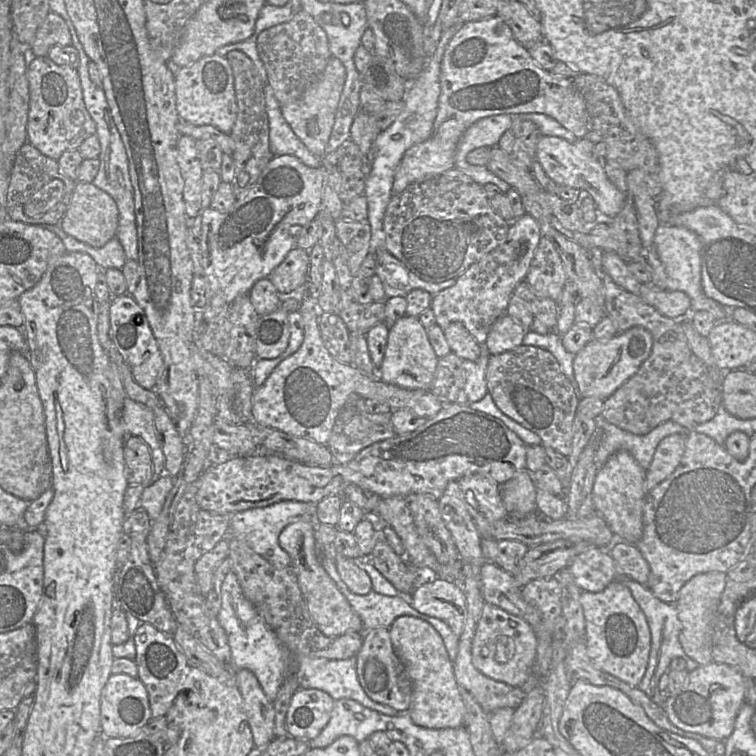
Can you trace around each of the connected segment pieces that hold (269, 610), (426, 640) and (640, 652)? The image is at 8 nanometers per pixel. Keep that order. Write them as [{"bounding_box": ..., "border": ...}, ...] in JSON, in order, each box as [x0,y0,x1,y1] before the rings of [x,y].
[{"bounding_box":[227,538,363,737],"border":[[[238,538],[227,539],[229,544],[228,558],[232,571],[236,574],[245,598],[252,604],[266,625],[275,633],[285,649],[288,659],[288,672],[273,702],[276,737],[288,736],[285,729],[286,714],[293,695],[300,689],[296,659],[300,656],[344,660],[355,657],[363,643],[362,633],[347,633],[337,637],[323,634],[312,620],[306,602],[302,596],[298,579],[293,568],[277,568],[263,556],[255,552],[244,541]]]},{"bounding_box":[388,616,465,729],"border":[[[401,616],[388,628],[393,649],[406,668],[413,685],[411,705],[406,712],[412,721],[421,727],[431,729],[465,727],[465,709],[461,688],[453,670],[453,661],[449,658],[443,639],[428,622],[413,616]]]},{"bounding_box":[582,580,651,687],"border":[[[621,580],[611,582],[603,591],[582,591],[587,654],[595,668],[638,687],[648,666],[651,632],[646,617]]]}]

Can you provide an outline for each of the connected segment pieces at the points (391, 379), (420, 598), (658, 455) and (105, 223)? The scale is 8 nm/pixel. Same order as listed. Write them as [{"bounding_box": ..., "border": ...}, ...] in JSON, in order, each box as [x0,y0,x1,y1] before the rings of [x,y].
[{"bounding_box":[377,316,439,390],"border":[[[404,316],[389,326],[384,358],[377,368],[380,380],[406,389],[428,390],[439,358],[429,342],[426,328],[413,316]]]},{"bounding_box":[411,578,467,636],"border":[[[441,578],[424,583],[411,592],[412,607],[422,614],[444,621],[460,636],[467,616],[466,596],[460,584]]]},{"bounding_box":[645,433,685,495],"border":[[[678,433],[663,438],[645,470],[645,495],[678,467],[685,450],[685,437]]]},{"bounding_box":[59,182,119,248],"border":[[[76,182],[68,209],[59,222],[61,229],[94,248],[104,246],[116,235],[119,213],[114,199],[92,183]]]}]

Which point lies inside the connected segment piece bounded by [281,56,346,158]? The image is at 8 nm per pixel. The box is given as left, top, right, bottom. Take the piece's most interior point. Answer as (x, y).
(311, 117)

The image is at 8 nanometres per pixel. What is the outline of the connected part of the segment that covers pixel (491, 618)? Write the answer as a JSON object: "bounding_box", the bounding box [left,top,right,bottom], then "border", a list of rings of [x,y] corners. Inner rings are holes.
{"bounding_box":[471,605,536,692],"border":[[[484,605],[471,645],[472,663],[479,671],[526,692],[526,685],[530,684],[530,677],[533,676],[536,649],[536,635],[526,620],[495,605]]]}

